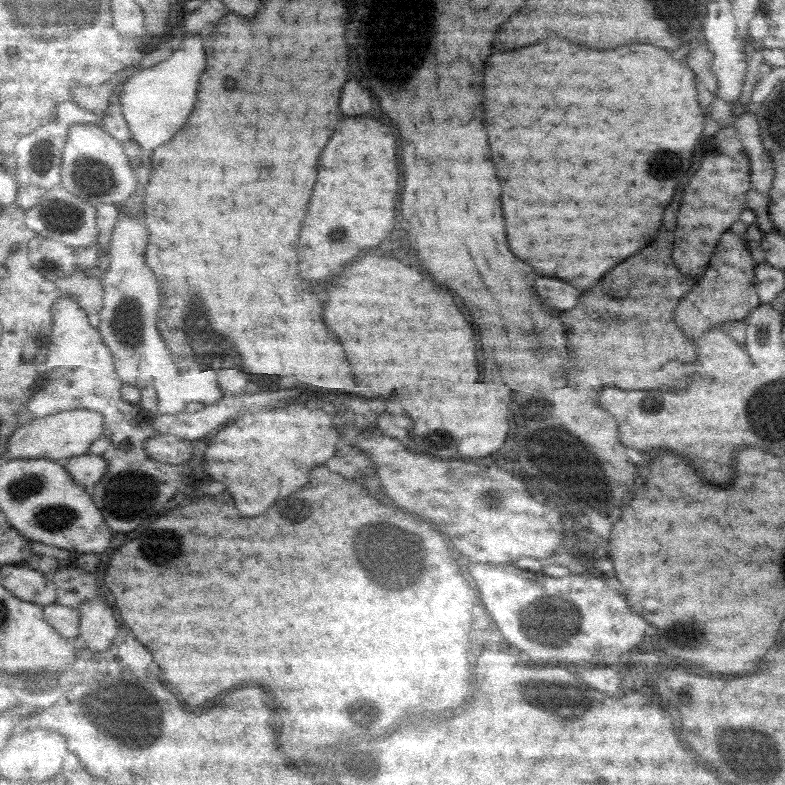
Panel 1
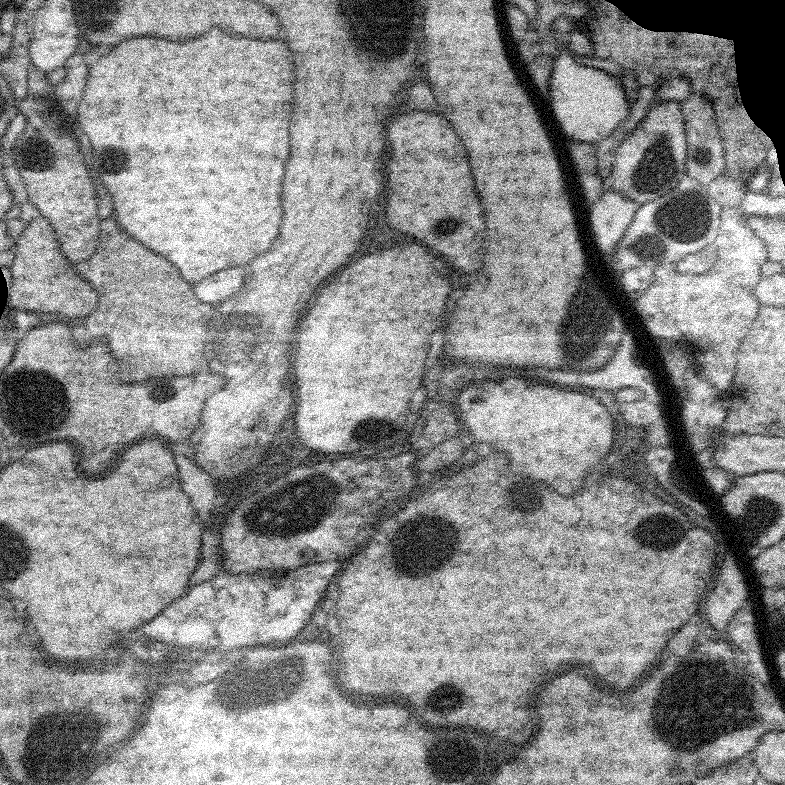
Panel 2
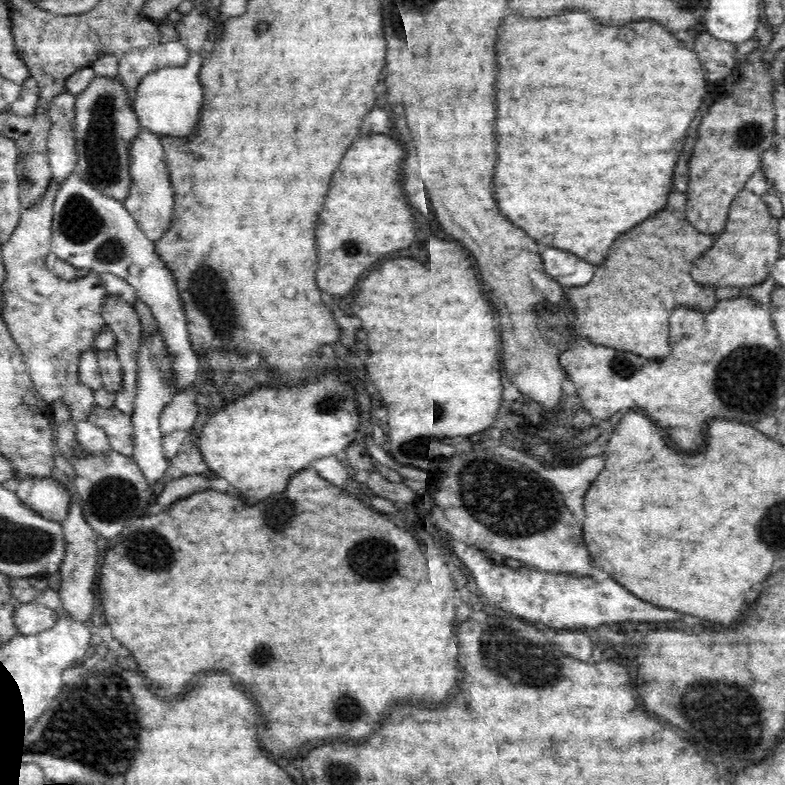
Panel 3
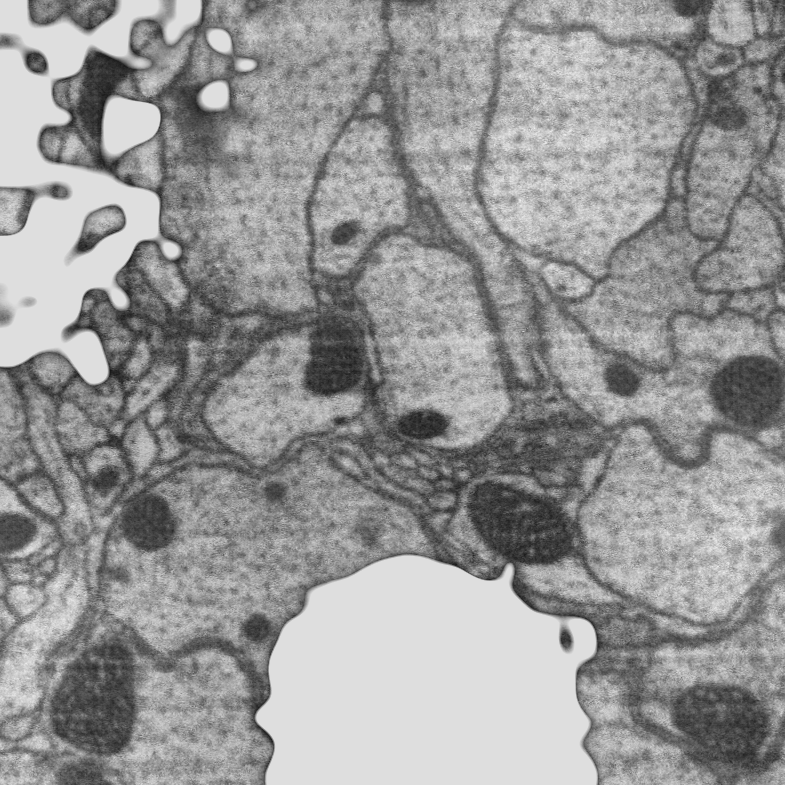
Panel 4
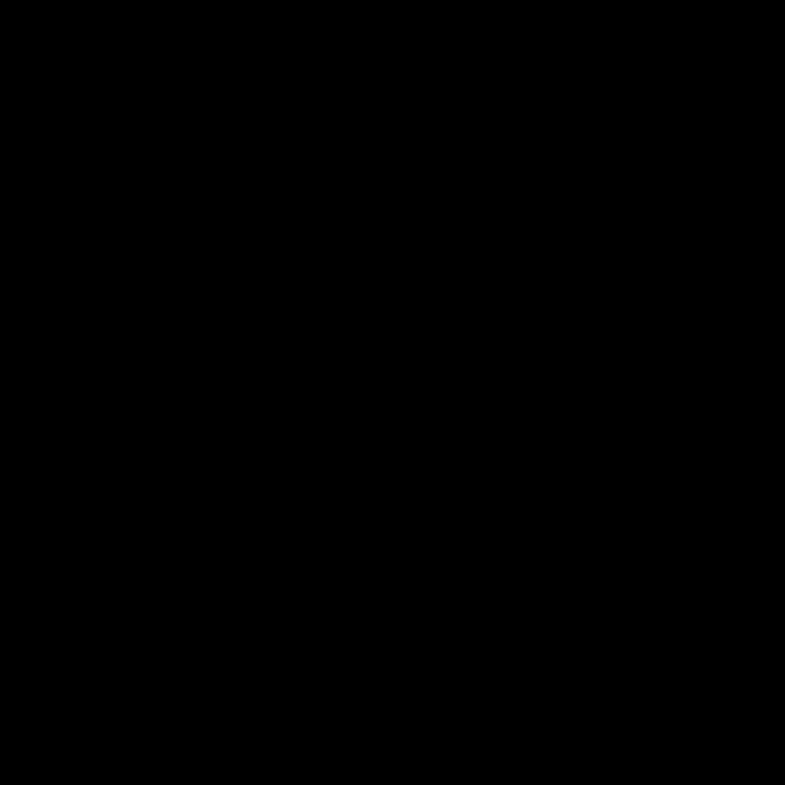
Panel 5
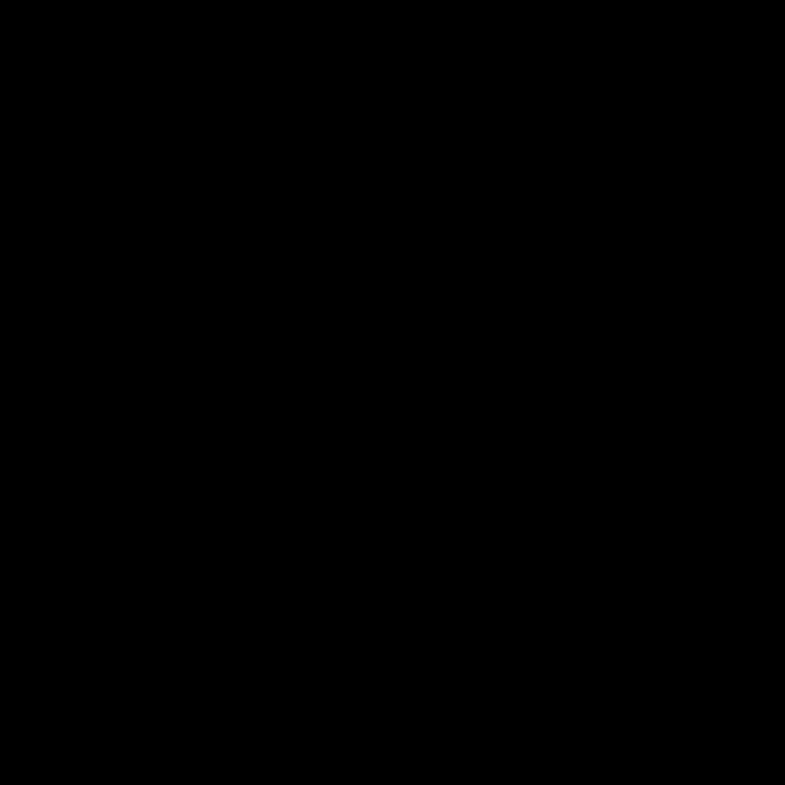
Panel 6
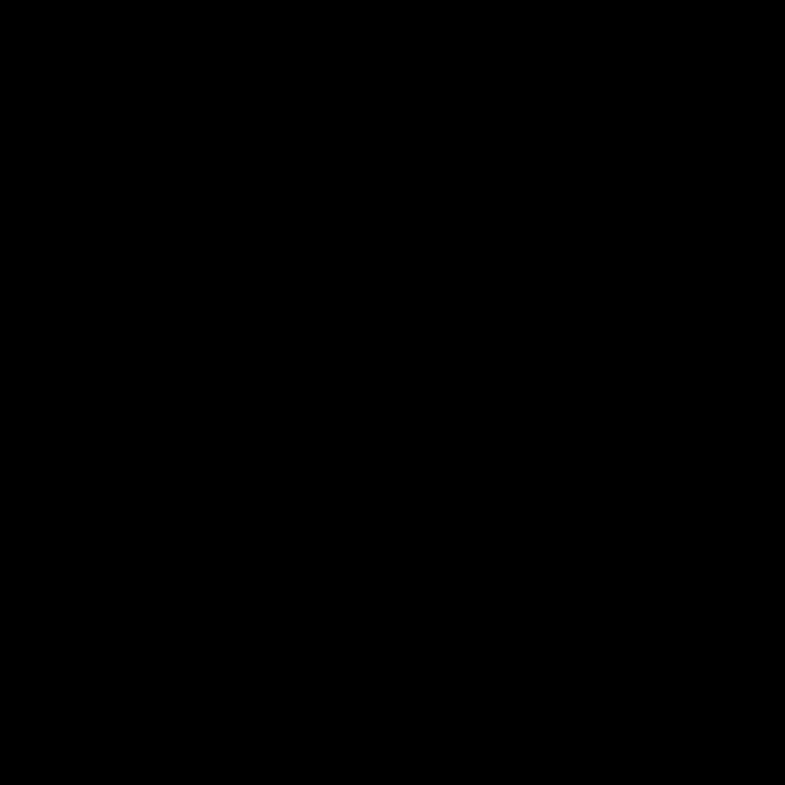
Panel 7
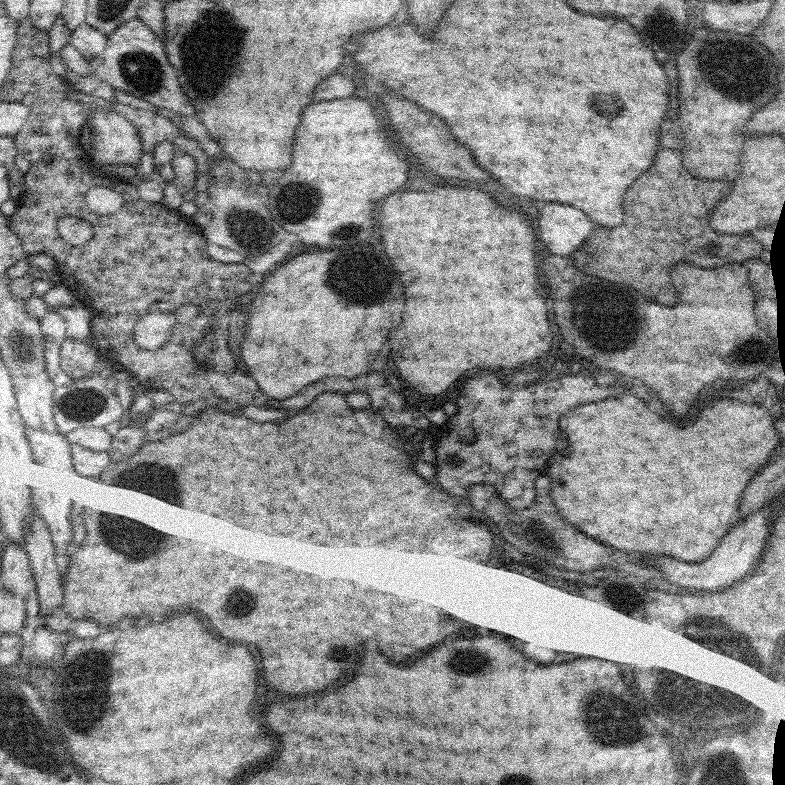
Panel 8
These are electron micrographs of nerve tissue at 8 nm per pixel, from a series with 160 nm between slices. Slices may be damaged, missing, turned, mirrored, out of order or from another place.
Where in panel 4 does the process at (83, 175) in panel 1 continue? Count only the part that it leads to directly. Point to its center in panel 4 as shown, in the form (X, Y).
(102, 86)

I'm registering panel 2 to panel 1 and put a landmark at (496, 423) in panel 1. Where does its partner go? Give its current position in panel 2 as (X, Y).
(315, 420)

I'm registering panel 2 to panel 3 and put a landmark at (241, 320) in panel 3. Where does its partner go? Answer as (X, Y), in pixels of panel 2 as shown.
(567, 293)

